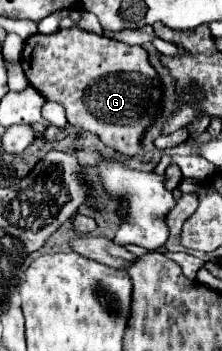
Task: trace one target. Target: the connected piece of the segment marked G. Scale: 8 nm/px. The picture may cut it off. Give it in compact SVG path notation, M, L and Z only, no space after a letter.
M72 27L60 29L52 35L32 35L24 45L20 65L34 89L38 89L48 101L56 101L66 109L70 125L98 135L104 145L126 157L134 157L142 149L142 139L150 127L150 105L156 105L154 111L158 111L162 99L162 83L156 69L148 61L146 49Z

